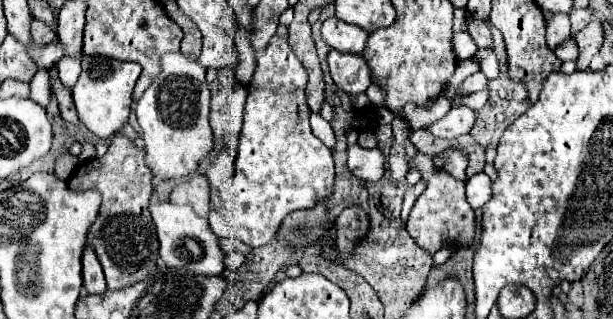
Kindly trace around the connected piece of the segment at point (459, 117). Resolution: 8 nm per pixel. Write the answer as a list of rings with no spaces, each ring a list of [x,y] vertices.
[[[452,108],[442,120],[436,120],[428,126],[424,126],[426,132],[432,132],[438,138],[458,138],[462,134],[468,134],[474,126],[476,114],[470,108]]]

